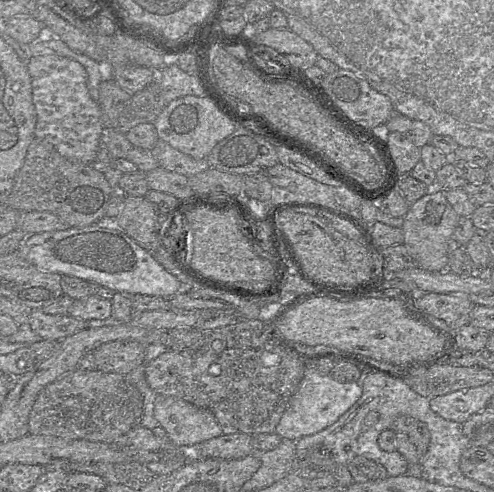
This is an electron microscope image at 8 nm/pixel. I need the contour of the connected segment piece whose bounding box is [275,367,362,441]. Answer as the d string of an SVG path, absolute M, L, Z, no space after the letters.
M307 368L297 390L291 397L275 433L284 439L296 441L303 436L315 434L334 424L362 395L362 378L357 382L341 383L330 374L321 374Z

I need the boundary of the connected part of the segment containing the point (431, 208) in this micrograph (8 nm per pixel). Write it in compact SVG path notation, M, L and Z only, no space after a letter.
M437 187L410 205L404 216L402 232L404 245L421 269L439 272L448 268L448 241L453 238L459 215L448 203L444 191Z

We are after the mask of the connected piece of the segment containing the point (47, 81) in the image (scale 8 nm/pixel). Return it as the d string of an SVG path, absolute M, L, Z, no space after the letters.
M57 55L33 56L27 63L36 110L35 139L47 140L64 157L95 164L105 127L101 109L88 89L87 72L77 61Z

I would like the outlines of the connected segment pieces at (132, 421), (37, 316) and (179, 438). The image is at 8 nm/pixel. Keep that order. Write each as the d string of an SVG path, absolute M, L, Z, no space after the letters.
M77 368L40 391L29 414L29 434L112 443L141 424L142 411L141 396L133 389L128 377L117 373L83 371Z
M42 309L32 310L28 324L43 340L59 342L88 328L88 322L68 314L50 315Z
M157 395L154 416L176 447L199 446L223 434L211 411L177 397Z

